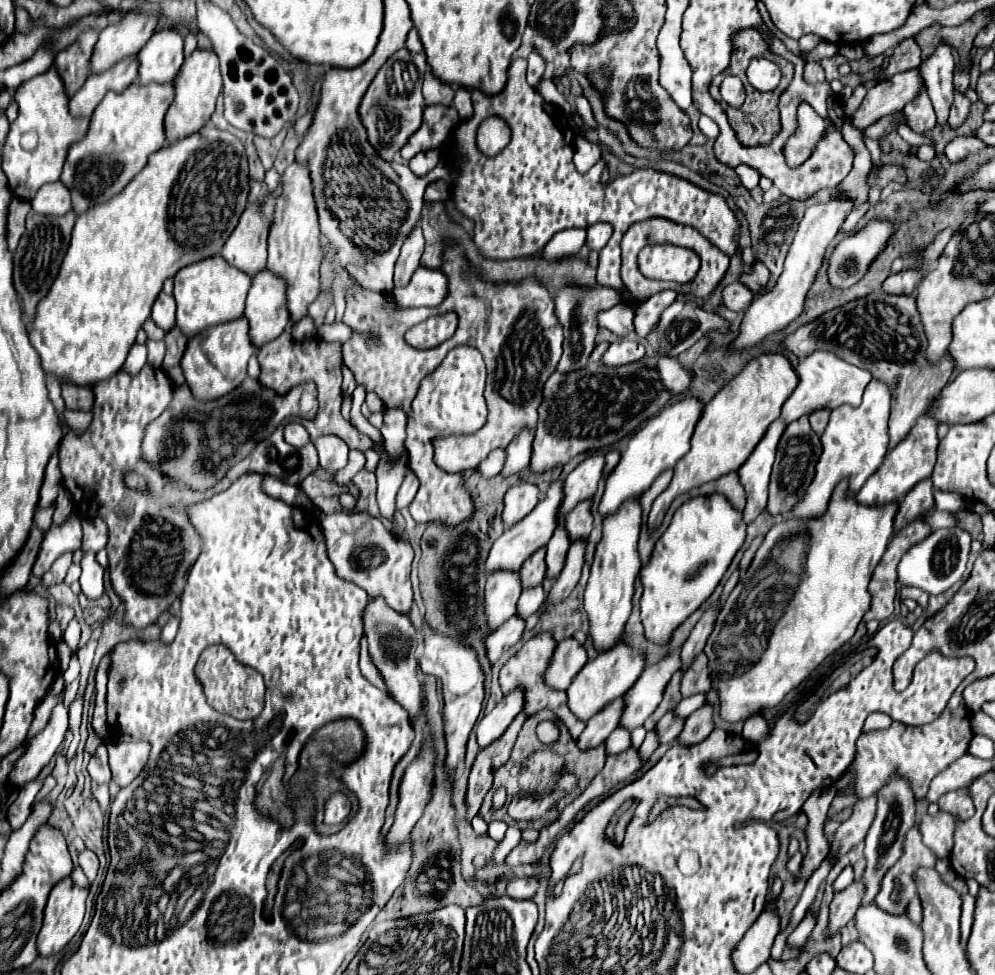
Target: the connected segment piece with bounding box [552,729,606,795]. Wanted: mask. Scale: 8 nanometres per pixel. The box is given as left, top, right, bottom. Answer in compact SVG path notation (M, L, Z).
M566 729L560 735L560 741L552 745L552 751L558 751L564 757L564 771L576 773L580 783L578 783L578 795L584 791L584 787L592 781L592 777L604 767L604 745L592 751L580 751L576 743L566 735Z

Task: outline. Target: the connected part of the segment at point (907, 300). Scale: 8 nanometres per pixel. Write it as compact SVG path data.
M874 291L862 299L850 301L846 305L842 305L838 311L828 311L824 315L820 315L820 319L800 327L796 333L788 335L784 339L784 347L788 351L792 351L794 355L798 355L800 359L808 357L814 351L832 351L838 357L842 357L844 361L868 369L872 373L874 379L886 383L892 391L892 413L890 413L890 425L888 425L888 435L890 435L890 449L892 451L912 429L912 425L916 425L916 417L920 417L926 407L930 405L930 401L942 391L942 387L948 383L950 375L952 375L952 361L948 359L948 355L944 355L944 359L936 365L930 365L924 357L924 349L926 349L926 337L918 319L918 311L916 311L916 297L914 295L888 295L882 291Z

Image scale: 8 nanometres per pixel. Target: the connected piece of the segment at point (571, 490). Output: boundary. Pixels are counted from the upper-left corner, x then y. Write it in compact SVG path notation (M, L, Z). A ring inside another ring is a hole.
M592 455L584 459L566 479L564 479L564 499L558 507L558 527L564 527L564 515L572 511L578 503L584 499L590 499L596 493L600 475L602 475L602 465L604 457L602 455Z

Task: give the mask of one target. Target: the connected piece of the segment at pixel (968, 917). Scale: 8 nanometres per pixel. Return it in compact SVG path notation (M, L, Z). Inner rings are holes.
M962 895L962 931L960 931L960 945L966 947L972 929L972 915L974 915L974 897Z

